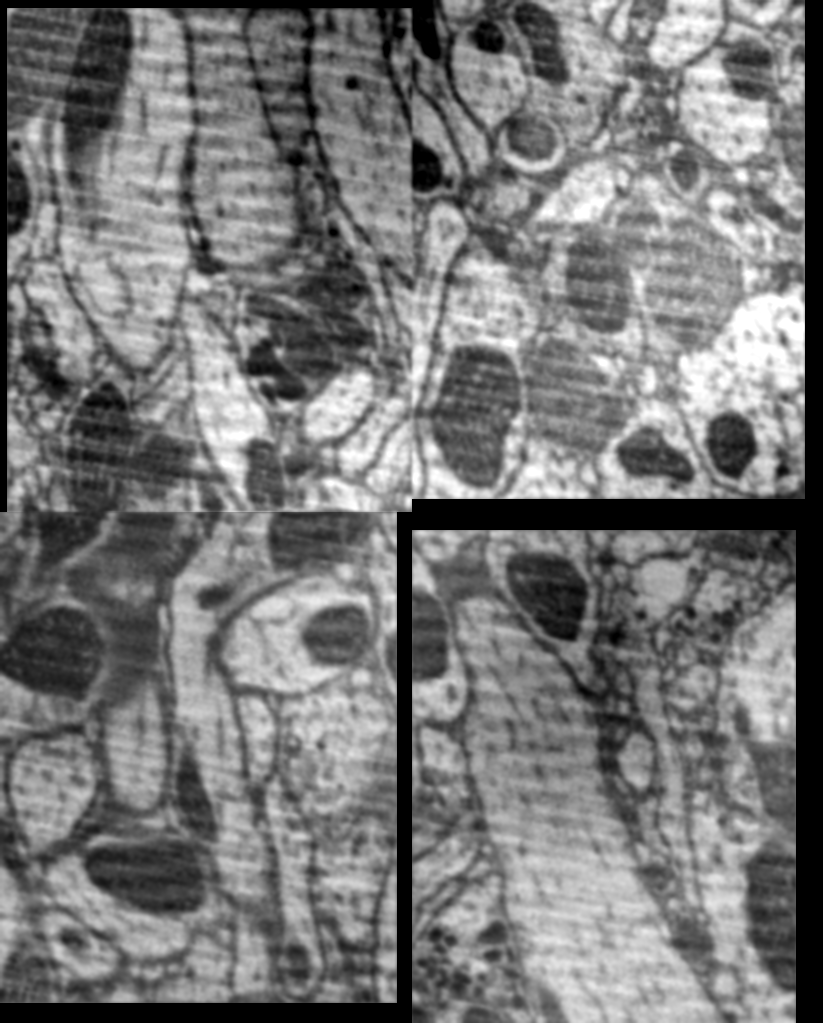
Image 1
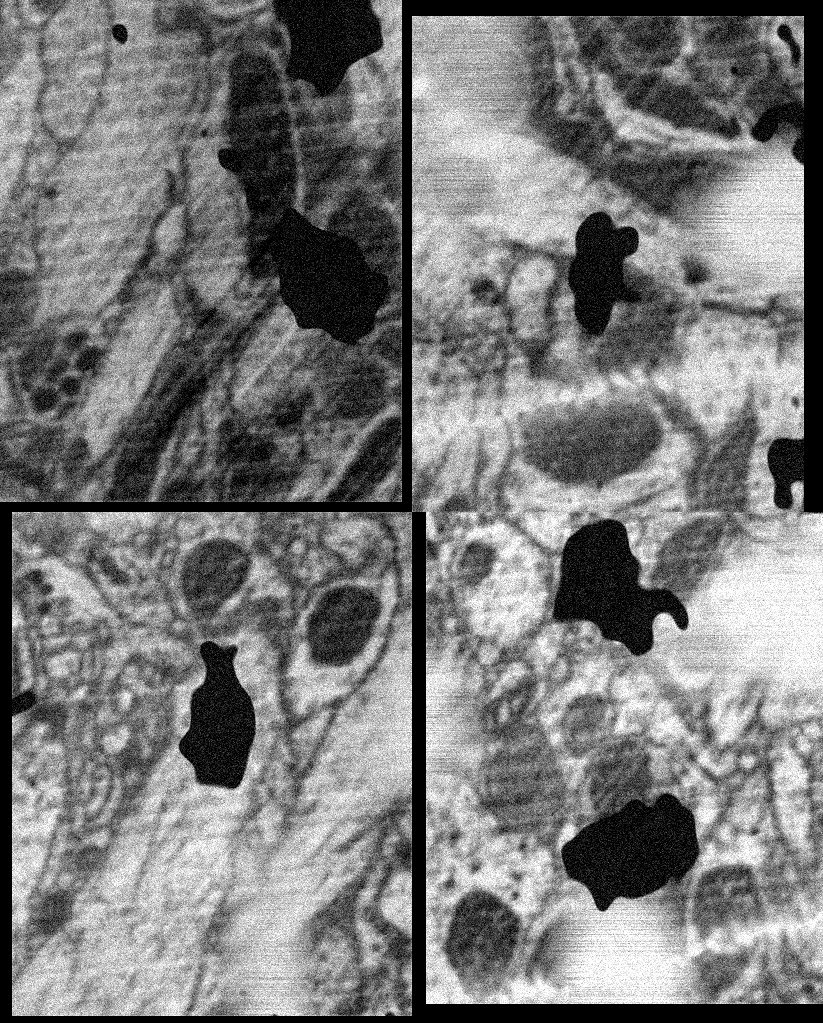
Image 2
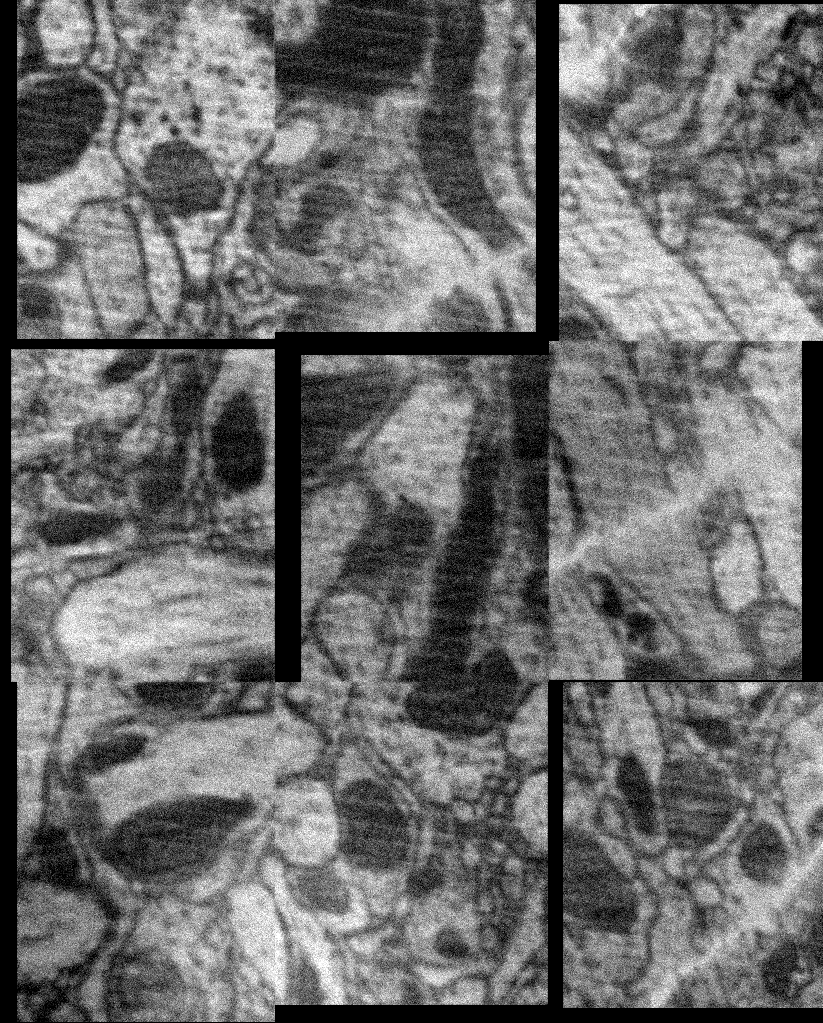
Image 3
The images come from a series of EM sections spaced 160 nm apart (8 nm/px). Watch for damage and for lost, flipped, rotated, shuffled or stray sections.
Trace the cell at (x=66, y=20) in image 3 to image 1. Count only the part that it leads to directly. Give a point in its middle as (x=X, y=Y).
(x=259, y=724)

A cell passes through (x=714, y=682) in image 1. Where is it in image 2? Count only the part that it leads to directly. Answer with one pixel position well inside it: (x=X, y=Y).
(x=64, y=663)

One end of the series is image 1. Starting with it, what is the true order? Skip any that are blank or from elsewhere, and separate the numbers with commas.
1, 2, 3

